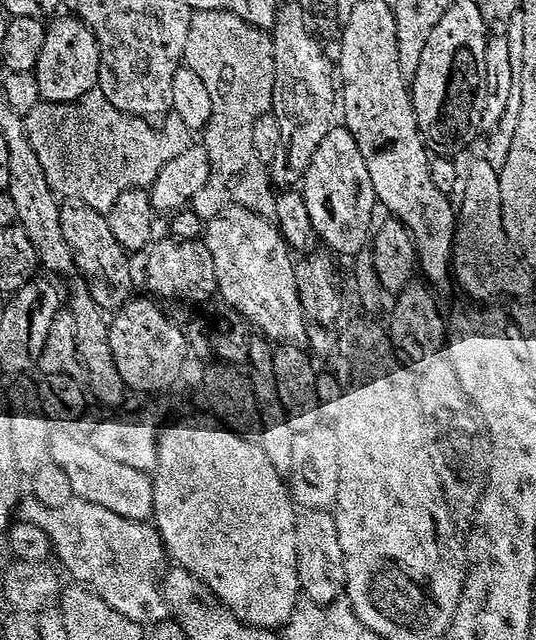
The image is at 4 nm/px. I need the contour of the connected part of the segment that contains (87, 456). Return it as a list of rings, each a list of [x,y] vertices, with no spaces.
[[[54,428],[50,432],[50,461],[68,475],[72,480],[72,492],[75,498],[83,498],[92,504],[100,504],[100,508],[108,508],[116,512],[116,516],[124,516],[124,520],[136,520],[137,522],[150,522],[154,517],[154,479],[149,473],[140,468],[131,468],[128,464],[119,464],[109,456],[104,456],[85,437],[77,438],[69,434],[69,429]]]

